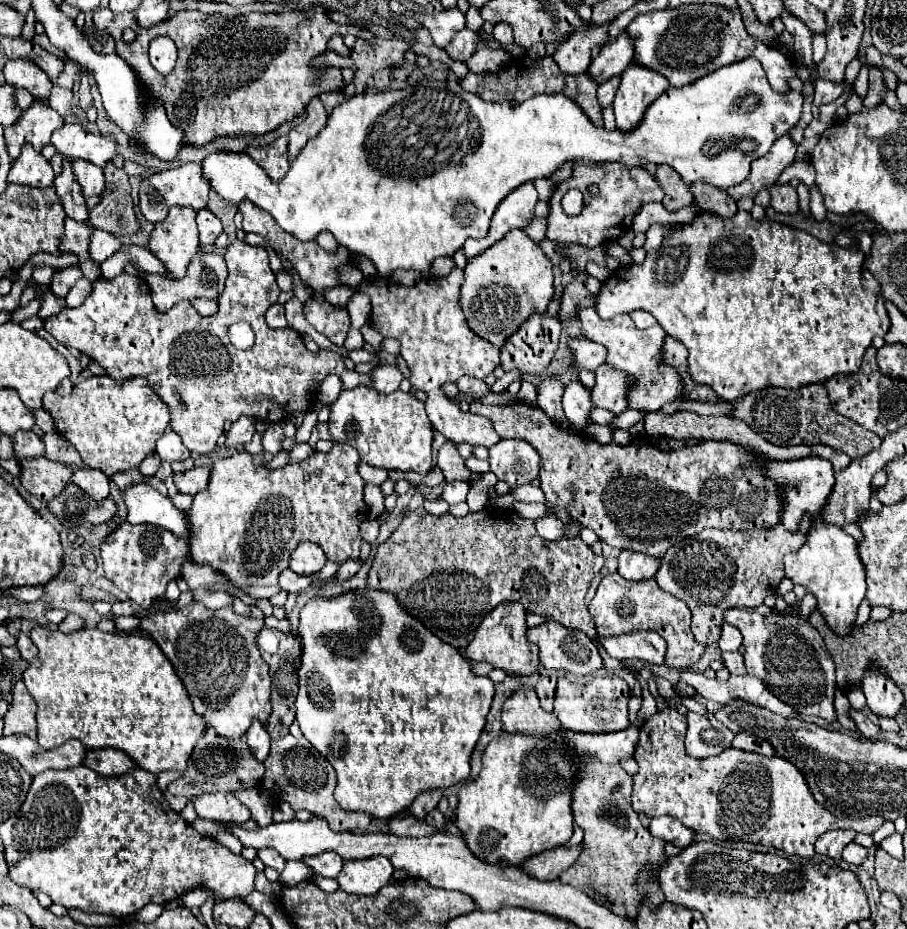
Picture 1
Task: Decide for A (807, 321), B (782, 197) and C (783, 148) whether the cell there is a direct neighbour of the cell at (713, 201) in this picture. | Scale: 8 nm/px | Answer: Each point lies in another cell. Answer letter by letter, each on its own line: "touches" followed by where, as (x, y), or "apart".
A: touches (718, 215)
B: apart
C: touches (730, 195)

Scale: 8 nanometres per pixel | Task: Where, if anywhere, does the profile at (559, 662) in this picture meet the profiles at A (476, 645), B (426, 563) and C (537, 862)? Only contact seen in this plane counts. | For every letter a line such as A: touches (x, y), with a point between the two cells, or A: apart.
A: touches (535, 645)
B: touches (582, 634)
C: apart

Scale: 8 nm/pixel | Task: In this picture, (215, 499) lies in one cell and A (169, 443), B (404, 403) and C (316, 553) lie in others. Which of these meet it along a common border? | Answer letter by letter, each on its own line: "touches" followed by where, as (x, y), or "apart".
A: apart
B: touches (350, 446)
C: touches (309, 541)

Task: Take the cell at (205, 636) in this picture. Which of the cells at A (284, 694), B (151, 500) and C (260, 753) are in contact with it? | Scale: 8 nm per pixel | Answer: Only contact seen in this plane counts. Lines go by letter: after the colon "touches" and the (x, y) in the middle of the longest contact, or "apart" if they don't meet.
A: touches (268, 673)
B: apart
C: touches (252, 723)

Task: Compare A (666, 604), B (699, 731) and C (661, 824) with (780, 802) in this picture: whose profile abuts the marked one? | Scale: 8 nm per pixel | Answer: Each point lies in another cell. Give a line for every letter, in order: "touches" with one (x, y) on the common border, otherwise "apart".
A: apart
B: touches (692, 755)
C: touches (677, 819)

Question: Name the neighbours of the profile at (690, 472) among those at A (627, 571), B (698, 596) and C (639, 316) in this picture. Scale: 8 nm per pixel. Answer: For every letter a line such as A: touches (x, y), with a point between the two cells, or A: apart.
A: touches (641, 553)
B: touches (718, 529)
C: apart

